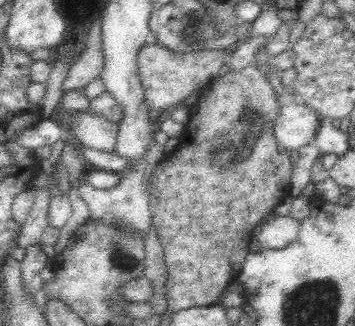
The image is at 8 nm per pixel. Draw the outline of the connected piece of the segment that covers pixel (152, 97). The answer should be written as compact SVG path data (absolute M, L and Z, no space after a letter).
M242 22L232 29L238 39L224 49L206 49L200 52L178 53L164 48L154 40L144 43L136 55L136 67L142 80L142 87L144 88L144 95L146 104L151 110L162 110L164 108L174 106L179 101L185 100L190 94L197 90L203 90L216 77L219 76L222 65L227 63L228 57L234 53L238 46L255 37L252 31L254 22Z

